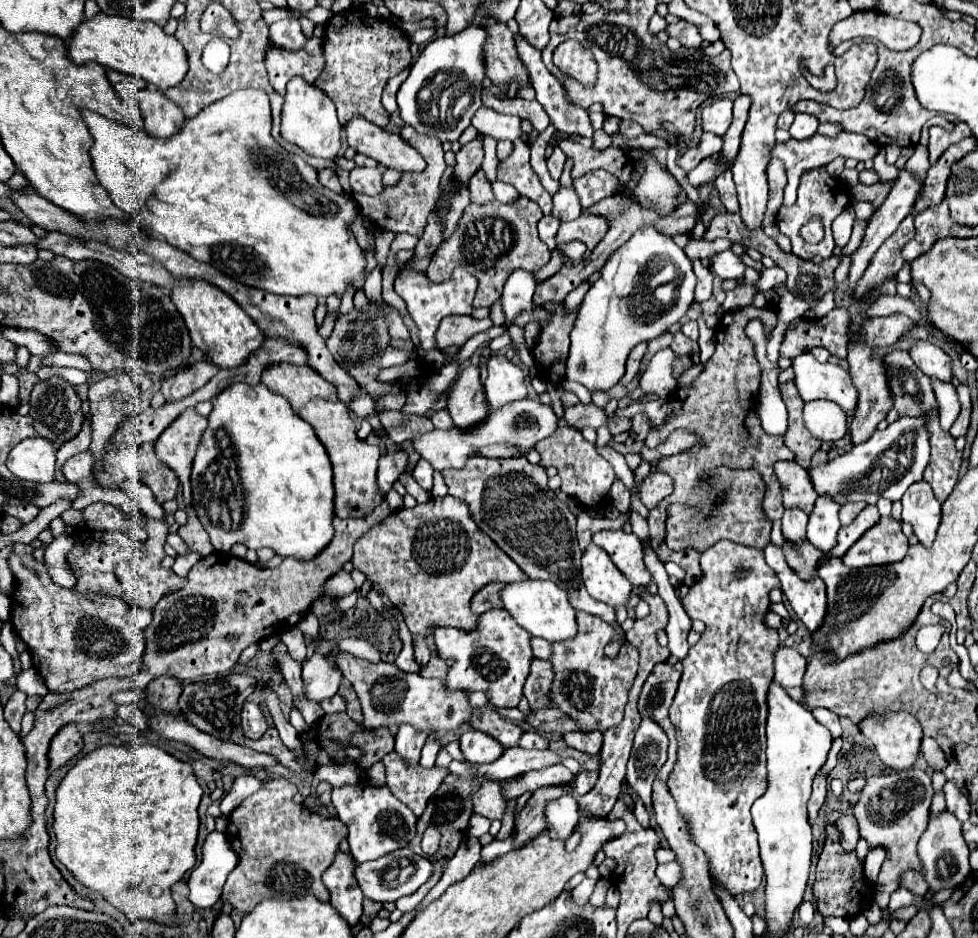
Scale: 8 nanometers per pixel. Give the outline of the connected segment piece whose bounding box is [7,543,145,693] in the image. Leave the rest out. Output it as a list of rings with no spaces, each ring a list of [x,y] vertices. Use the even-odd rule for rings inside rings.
[[[15,543],[7,563],[15,577],[15,589],[11,593],[11,623],[15,627],[15,633],[27,643],[27,651],[31,653],[33,667],[41,673],[51,693],[67,693],[107,677],[133,677],[141,671],[143,655],[145,655],[145,635],[139,627],[135,627],[129,621],[131,607],[125,601],[113,597],[89,599],[77,595],[73,589],[63,589],[55,585],[45,565],[33,559],[31,545]]]

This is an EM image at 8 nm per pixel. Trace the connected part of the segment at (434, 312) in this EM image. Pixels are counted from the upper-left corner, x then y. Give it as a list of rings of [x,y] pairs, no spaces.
[[[407,263],[397,279],[395,279],[395,291],[397,295],[407,303],[407,313],[409,317],[413,319],[415,327],[419,329],[419,345],[423,351],[431,351],[431,349],[437,349],[437,343],[435,343],[435,331],[441,323],[443,317],[447,315],[471,315],[473,311],[473,297],[475,297],[475,291],[477,291],[477,279],[465,271],[463,267],[457,267],[451,277],[443,283],[433,283],[427,273],[421,273],[421,271],[415,271],[411,269],[411,265]]]

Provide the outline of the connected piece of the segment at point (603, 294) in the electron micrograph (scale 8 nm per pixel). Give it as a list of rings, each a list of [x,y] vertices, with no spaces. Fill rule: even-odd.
[[[643,227],[639,231],[633,233],[633,237],[621,245],[615,253],[611,253],[609,261],[603,265],[599,279],[593,283],[593,287],[589,289],[589,293],[585,295],[583,303],[581,303],[581,311],[575,319],[575,327],[571,331],[571,351],[569,351],[569,359],[567,359],[567,381],[577,381],[581,385],[585,385],[591,393],[595,391],[609,391],[613,385],[617,385],[617,381],[623,377],[623,367],[627,361],[627,355],[631,353],[631,349],[643,341],[651,341],[655,337],[659,337],[661,333],[665,333],[671,325],[679,323],[679,319],[687,313],[689,305],[693,303],[693,289],[695,289],[695,273],[691,269],[691,261],[687,259],[685,251],[679,249],[671,237],[663,235],[657,227]],[[671,263],[679,273],[679,283],[675,287],[675,295],[671,305],[661,305],[661,307],[653,307],[653,311],[643,309],[645,313],[639,315],[637,313],[637,301],[643,301],[639,297],[643,297],[647,293],[647,279],[649,275],[657,273],[661,269],[661,265]]]

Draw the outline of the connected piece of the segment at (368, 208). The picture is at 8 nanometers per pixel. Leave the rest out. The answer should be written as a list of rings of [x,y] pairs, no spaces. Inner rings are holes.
[[[403,125],[401,137],[423,155],[423,159],[427,161],[427,169],[423,173],[403,173],[401,181],[395,187],[387,187],[379,195],[355,193],[353,197],[355,197],[355,203],[359,205],[359,213],[363,217],[369,217],[373,221],[373,225],[377,225],[379,229],[389,229],[395,233],[409,233],[409,235],[421,237],[425,223],[427,223],[427,215],[433,211],[433,207],[439,199],[439,183],[441,183],[441,177],[447,169],[447,163],[443,159],[445,153],[443,153],[441,141],[437,137],[421,135],[411,125]]]

